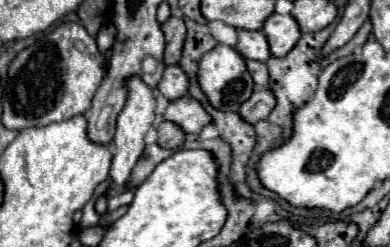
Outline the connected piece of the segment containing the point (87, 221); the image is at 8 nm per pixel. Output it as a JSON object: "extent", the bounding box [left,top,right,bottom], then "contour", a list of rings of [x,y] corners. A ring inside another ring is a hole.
{"extent":[79,199,99,227],"contour":[[[93,199],[83,207],[83,217],[81,217],[81,223],[79,223],[79,227],[95,227],[97,223],[99,223],[99,215],[97,215],[97,211],[93,209]]]}

